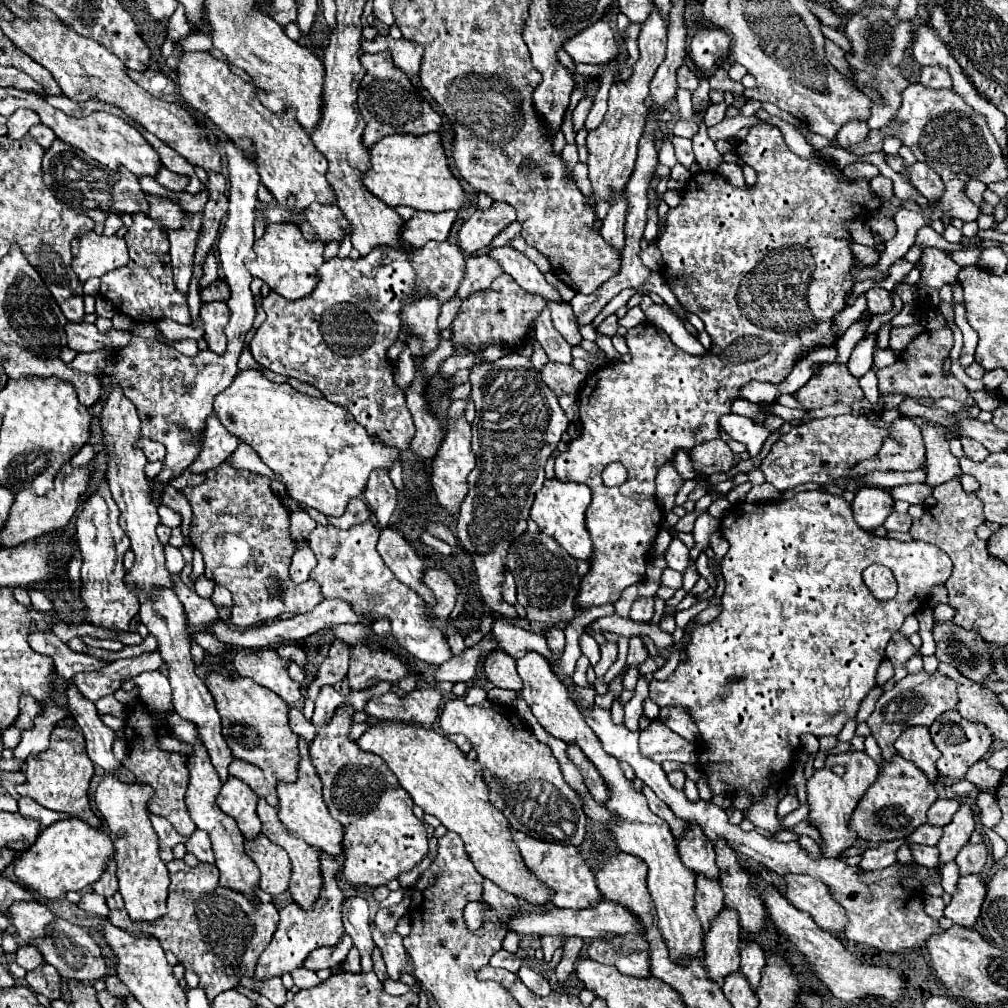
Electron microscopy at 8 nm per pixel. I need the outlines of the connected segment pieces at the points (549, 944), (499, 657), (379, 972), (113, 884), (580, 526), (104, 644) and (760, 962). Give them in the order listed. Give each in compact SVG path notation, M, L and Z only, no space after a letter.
M559 935L559 936L543 936L540 938L541 947L544 953L544 960L546 962L551 961L552 955L555 950L560 947L560 943L564 944L567 941L568 937Z
M497 651L493 653L493 657L485 659L485 675L487 679L501 689L511 689L511 691L521 691L523 689L523 681L515 669L515 659L509 657L505 651Z
M379 949L373 951L373 971L375 971L375 975L377 975L383 983L389 979L387 969L385 969L385 963L381 961L381 951L379 951Z
M109 863L109 867L107 867L107 871L105 871L105 877L101 877L101 881L97 881L91 889L93 889L93 893L97 893L97 895L101 895L101 897L113 897L115 893L117 893L117 863Z
M551 479L543 485L543 489L537 493L535 503L531 507L531 517L539 525L539 529L553 537L565 551L569 551L575 559L591 561L593 555L593 541L589 537L589 531L585 527L585 511L591 503L591 489L581 483L561 483L557 479Z
M83 636L82 640L89 647L106 649L114 652L120 651L124 647L124 645L120 641L112 639L101 640L89 636Z
M745 943L741 949L741 973L747 977L755 989L761 979L761 969L765 967L765 953L757 943Z

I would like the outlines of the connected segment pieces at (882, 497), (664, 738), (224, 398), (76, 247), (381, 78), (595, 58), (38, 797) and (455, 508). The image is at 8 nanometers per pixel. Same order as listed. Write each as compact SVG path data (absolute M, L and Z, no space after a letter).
M871 485L859 487L853 499L853 515L855 515L857 525L867 531L877 529L891 515L893 503L895 501L891 493L885 489L871 487Z
M655 719L651 721L649 729L641 731L639 749L645 757L651 761L663 763L663 761L677 761L681 763L697 763L699 747L695 743L689 743L687 739L679 737L675 731L671 731L663 721Z
M241 371L225 389L215 397L215 415L223 427L237 435L243 443L251 445L263 463L283 479L289 497L315 507L325 515L343 515L347 503L361 497L367 487L367 477L373 469L391 469L399 461L401 453L395 447L385 445L377 435L369 435L363 425L359 425L349 409L331 403L323 397L311 397L291 389L287 383L273 383L265 379L259 371Z
M87 231L71 241L73 271L85 283L89 277L103 277L105 273L127 265L127 245L119 235L97 235Z
M389 51L371 55L363 53L361 55L361 65L367 69L367 75L361 81L359 87L359 111L367 123L363 143L367 147L373 147L381 137L393 135L393 133L431 133L439 131L443 121L437 111L429 105L427 99L419 95L419 91L413 87L409 77L395 67Z
M597 21L597 25L591 25L591 29L585 29L585 33L579 33L573 37L573 41L567 41L565 51L573 63L585 65L601 65L619 57L617 41L605 21Z
M57 725L51 733L51 747L37 757L27 759L27 781L23 785L17 785L17 793L35 799L39 805L67 813L71 817L81 817L93 827L101 827L101 819L93 813L89 803L89 783L95 773L95 763L89 761L85 753L85 737L81 731L73 727Z
M453 401L449 407L449 419L447 419L447 435L437 451L437 457L433 459L433 471L431 471L431 487L433 493L437 495L437 501L441 503L441 507L451 515L457 517L459 515L459 507L461 501L467 497L469 487L467 487L467 475L473 471L475 467L475 455L471 451L471 425L465 419L465 405L467 401Z

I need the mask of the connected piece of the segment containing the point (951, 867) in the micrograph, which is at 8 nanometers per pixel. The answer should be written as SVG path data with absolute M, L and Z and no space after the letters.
M949 861L949 863L945 863L939 871L941 871L941 875L943 875L943 889L945 889L945 893L953 895L953 893L955 893L955 887L957 887L957 879L961 877L957 863L955 863L955 861Z

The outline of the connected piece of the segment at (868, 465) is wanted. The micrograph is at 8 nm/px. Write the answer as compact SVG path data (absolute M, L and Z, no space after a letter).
M907 417L897 419L891 427L891 435L873 459L857 463L845 479L857 481L871 471L915 471L925 465L925 443L921 429Z

